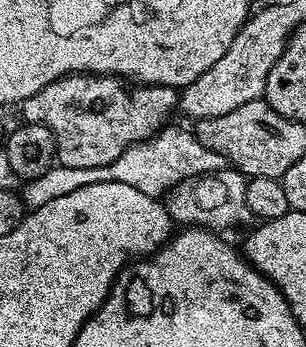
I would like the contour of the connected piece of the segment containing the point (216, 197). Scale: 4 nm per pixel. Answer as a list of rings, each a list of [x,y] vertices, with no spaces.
[[[235,168],[190,176],[189,179],[174,184],[163,199],[164,207],[168,209],[173,223],[181,227],[203,228],[213,232],[232,230],[235,226],[244,226],[253,221],[250,208],[246,206],[247,183],[248,178]]]

